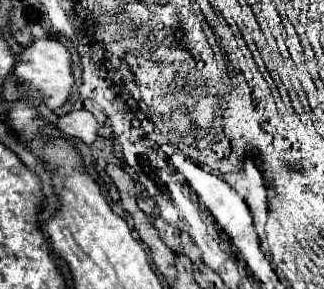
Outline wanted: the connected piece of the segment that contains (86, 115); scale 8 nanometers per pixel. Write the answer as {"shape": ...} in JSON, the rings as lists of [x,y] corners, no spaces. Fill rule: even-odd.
{"shape":[[[70,111],[62,115],[56,123],[56,129],[60,129],[70,139],[80,139],[86,145],[92,145],[98,137],[98,121],[90,111]]]}

